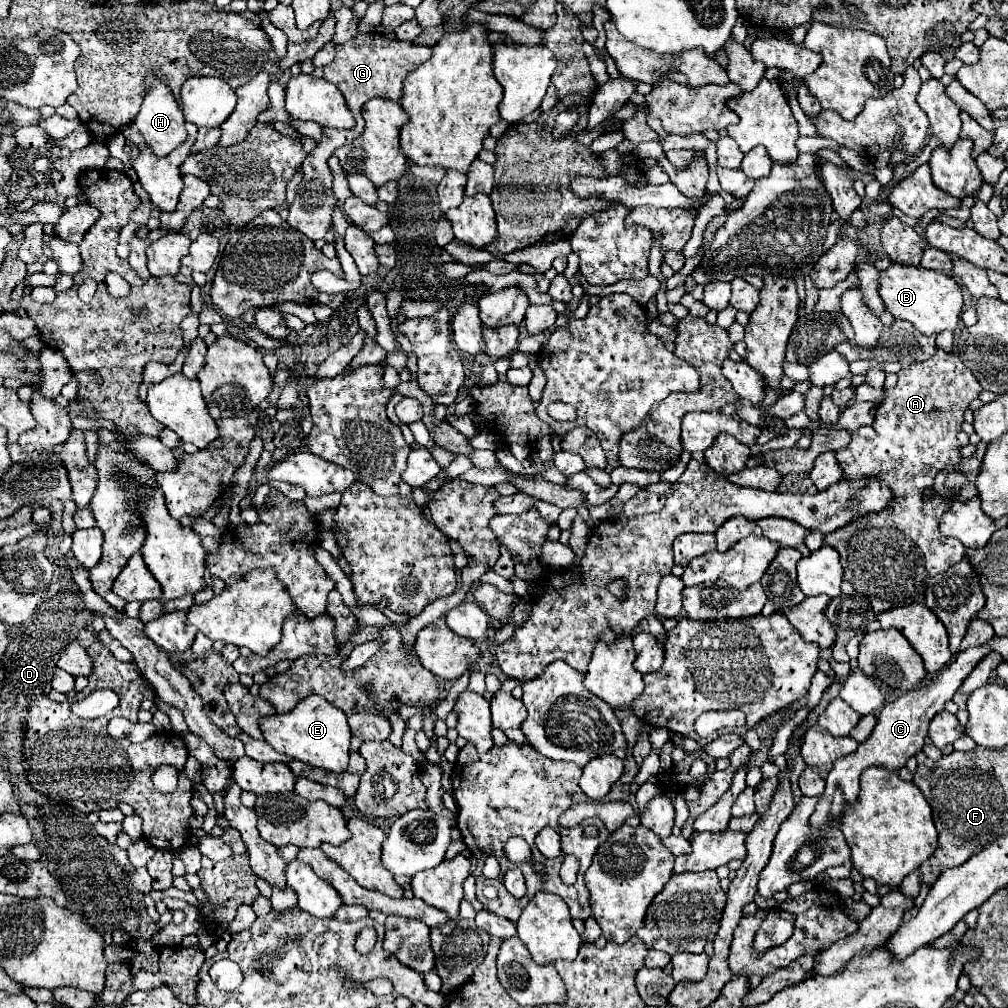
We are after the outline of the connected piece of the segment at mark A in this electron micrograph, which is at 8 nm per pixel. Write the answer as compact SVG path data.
M938 350L930 360L902 368L898 384L886 390L884 402L876 408L874 424L850 432L850 444L836 451L846 480L872 474L898 496L882 514L866 514L824 538L824 544L840 552L844 580L864 594L872 608L881 602L882 610L922 602L928 580L964 558L962 542L946 538L938 530L940 516L950 508L950 502L938 494L930 500L922 500L922 496L924 488L932 488L938 470L962 460L956 436L964 422L964 410L980 392L982 386L962 360L954 352Z

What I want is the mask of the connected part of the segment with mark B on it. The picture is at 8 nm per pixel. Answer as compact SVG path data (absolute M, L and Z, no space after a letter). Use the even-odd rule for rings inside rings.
M892 264L888 270L880 272L880 296L894 318L914 324L914 328L924 336L934 336L942 330L954 332L960 322L962 290L950 274L926 270L922 266Z

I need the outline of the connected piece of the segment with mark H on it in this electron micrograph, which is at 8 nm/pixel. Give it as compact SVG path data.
M148 76L146 82L150 84L150 90L144 96L134 124L154 154L166 156L188 138L184 118L168 86L160 84L154 76Z

